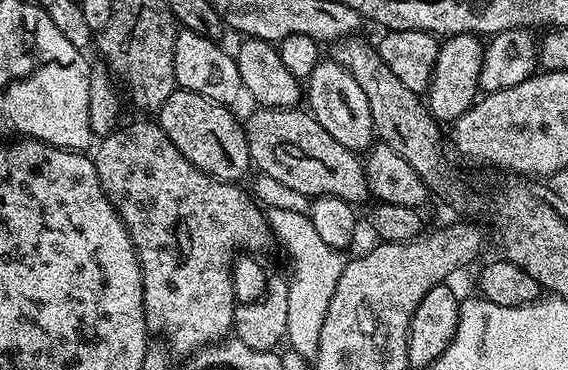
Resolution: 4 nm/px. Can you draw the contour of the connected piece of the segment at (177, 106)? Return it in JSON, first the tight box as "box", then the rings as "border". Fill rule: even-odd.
{"box":[158,88,250,182],"border":[[[177,88],[160,107],[158,123],[166,138],[170,138],[170,142],[174,142],[174,146],[178,146],[182,155],[198,170],[215,180],[240,182],[250,169],[248,139],[244,133],[244,124],[236,121],[232,111],[231,107],[214,102],[202,94]]]}

